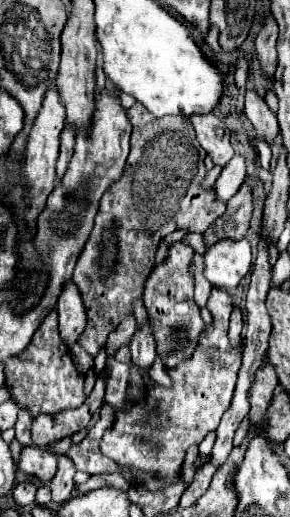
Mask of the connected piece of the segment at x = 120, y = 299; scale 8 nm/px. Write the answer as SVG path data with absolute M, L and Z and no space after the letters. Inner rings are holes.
M135 103L127 113L133 125L133 135L123 177L111 183L103 193L95 227L77 259L73 273L73 283L81 293L87 313L87 327L79 339L79 345L91 357L105 347L109 333L115 331L125 317L133 315L133 301L143 295L145 281L155 269L159 241L177 229L205 233L207 227L227 209L227 203L217 199L213 189L203 187L203 179L207 175L203 159L207 153L199 145L193 125L183 115L157 119L141 103ZM107 229L115 229L119 237L119 261L113 277L101 281L97 277L99 243L101 233Z

